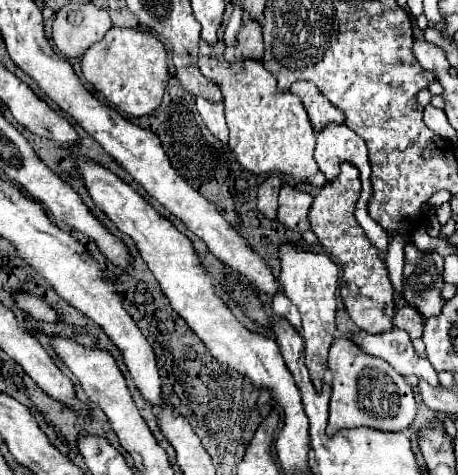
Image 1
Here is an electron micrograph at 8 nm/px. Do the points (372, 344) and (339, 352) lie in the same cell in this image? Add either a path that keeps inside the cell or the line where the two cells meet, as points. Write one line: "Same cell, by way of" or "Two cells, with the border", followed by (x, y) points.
Two cells, with the border (349, 338), (364, 353), (387, 361), (402, 377), (407, 377)

